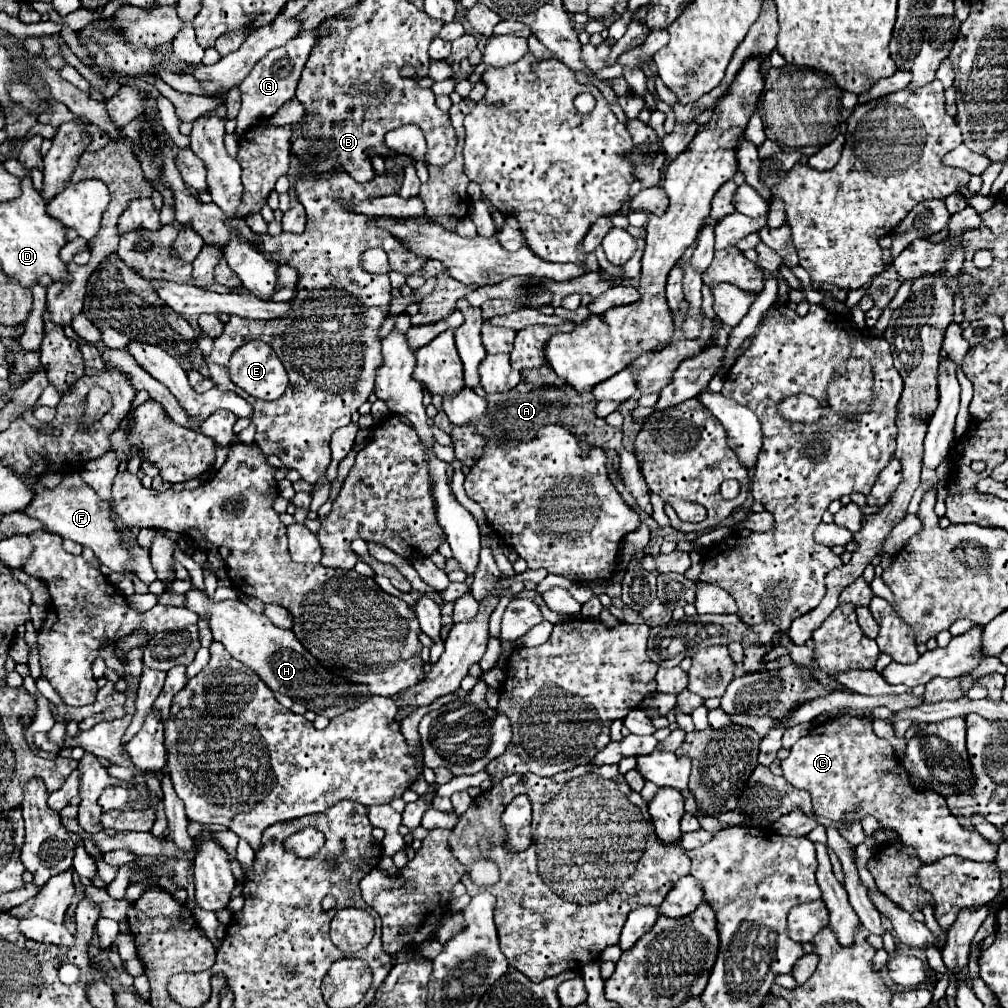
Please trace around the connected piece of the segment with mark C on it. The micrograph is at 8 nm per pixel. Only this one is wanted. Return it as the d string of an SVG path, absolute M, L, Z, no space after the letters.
M841 716L819 722L807 736L797 740L789 758L781 762L781 768L785 780L811 794L817 816L835 822L841 822L849 812L853 814L853 822L873 816L881 828L895 830L907 846L913 846L925 864L933 864L951 854L973 862L995 862L997 852L993 844L979 832L961 828L943 796L915 790L893 746L875 736L869 718Z

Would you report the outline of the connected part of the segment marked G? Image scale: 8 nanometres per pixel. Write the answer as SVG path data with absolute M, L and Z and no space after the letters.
M315 28L313 32L303 32L303 34L295 36L293 40L289 40L289 44L271 50L265 58L261 58L253 66L249 76L239 84L241 110L237 116L237 134L243 134L247 128L257 124L259 120L267 120L269 116L273 116L273 112L277 112L277 108L281 104L285 104L287 100L291 100L295 96L295 88L301 78L301 70L305 68L305 60L321 32L325 32L325 30Z

